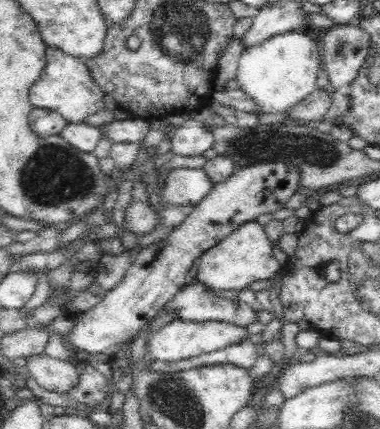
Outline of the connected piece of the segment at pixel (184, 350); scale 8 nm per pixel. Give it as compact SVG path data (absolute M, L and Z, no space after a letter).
M175 318L157 331L150 333L146 348L150 359L181 361L181 359L197 357L204 353L225 349L228 345L241 343L245 338L249 338L250 335L246 327L225 323L224 321L183 321Z

